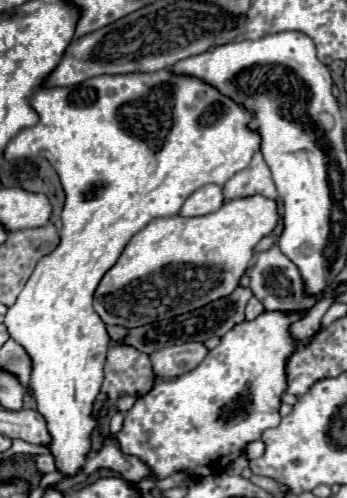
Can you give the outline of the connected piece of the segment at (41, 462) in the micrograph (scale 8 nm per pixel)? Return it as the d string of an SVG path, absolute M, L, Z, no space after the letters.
M40 454L40 456L34 456L32 460L34 460L34 464L36 464L36 468L38 468L40 474L50 474L50 472L54 472L52 456L48 456L48 454Z

